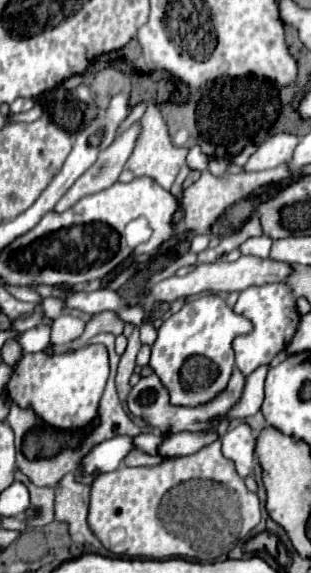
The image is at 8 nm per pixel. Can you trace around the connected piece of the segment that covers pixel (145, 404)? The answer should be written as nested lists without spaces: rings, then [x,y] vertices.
[[[239,369],[233,371],[233,377],[227,385],[227,389],[217,397],[213,399],[211,403],[207,405],[201,405],[201,407],[173,407],[169,403],[169,393],[167,389],[161,385],[159,377],[153,373],[149,377],[143,377],[131,391],[129,391],[129,397],[127,397],[127,407],[129,411],[135,415],[135,417],[141,417],[145,423],[149,423],[157,433],[163,433],[163,435],[173,435],[173,433],[181,433],[181,431],[209,431],[209,429],[215,429],[219,425],[219,421],[239,403],[241,395],[243,395],[243,387],[245,387],[245,381],[247,377],[243,377],[243,373],[239,373]]]

